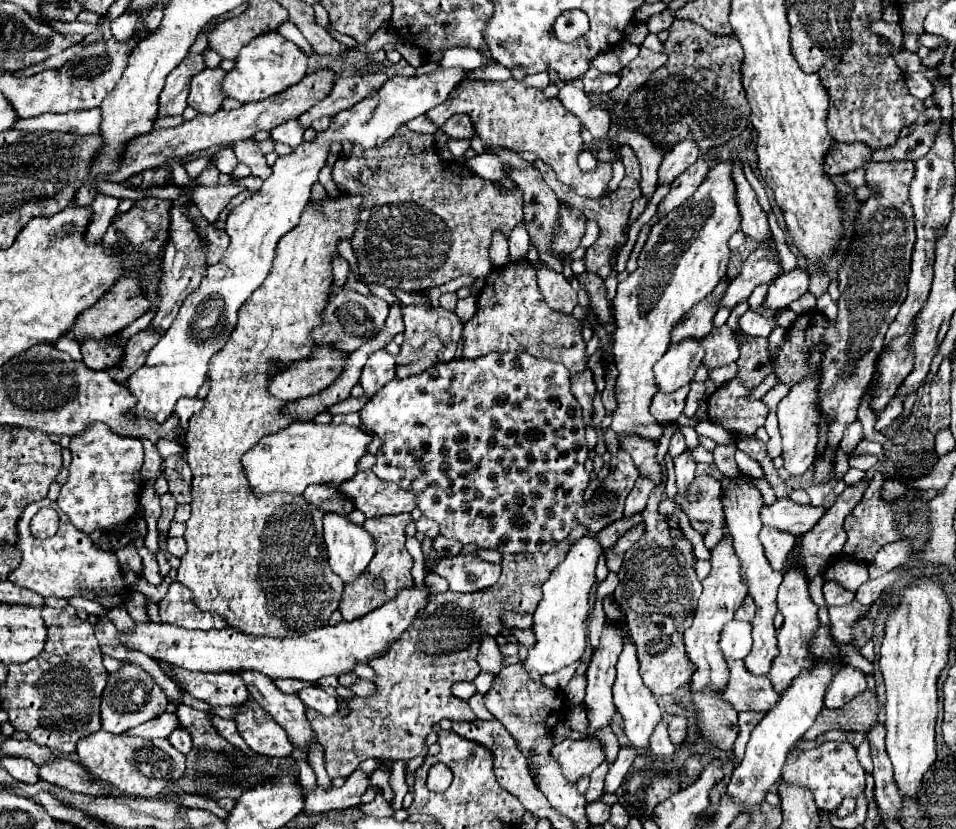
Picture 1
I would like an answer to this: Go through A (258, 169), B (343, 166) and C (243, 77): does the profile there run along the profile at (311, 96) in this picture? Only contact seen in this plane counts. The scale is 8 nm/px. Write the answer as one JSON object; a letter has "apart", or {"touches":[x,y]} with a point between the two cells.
{"A":{"touches":[242,139]},"B":"apart","C":{"touches":[275,93]}}

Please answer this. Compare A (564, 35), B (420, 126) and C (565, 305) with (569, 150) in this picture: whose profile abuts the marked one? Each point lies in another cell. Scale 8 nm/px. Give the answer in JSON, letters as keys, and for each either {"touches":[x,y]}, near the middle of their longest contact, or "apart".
{"A":"apart","B":{"touches":[431,121]},"C":"apart"}

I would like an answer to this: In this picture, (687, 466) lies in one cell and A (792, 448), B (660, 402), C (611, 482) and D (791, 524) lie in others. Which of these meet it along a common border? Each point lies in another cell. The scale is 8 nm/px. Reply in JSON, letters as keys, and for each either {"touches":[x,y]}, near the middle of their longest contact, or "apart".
{"A":"apart","B":"apart","C":"apart","D":"apart"}

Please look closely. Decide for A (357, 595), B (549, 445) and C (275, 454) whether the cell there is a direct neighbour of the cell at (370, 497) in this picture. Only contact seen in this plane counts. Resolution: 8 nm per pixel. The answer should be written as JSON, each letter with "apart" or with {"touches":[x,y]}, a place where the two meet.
{"A":{"touches":[387,515]},"B":{"touches":[396,485]},"C":{"touches":[347,479]}}

